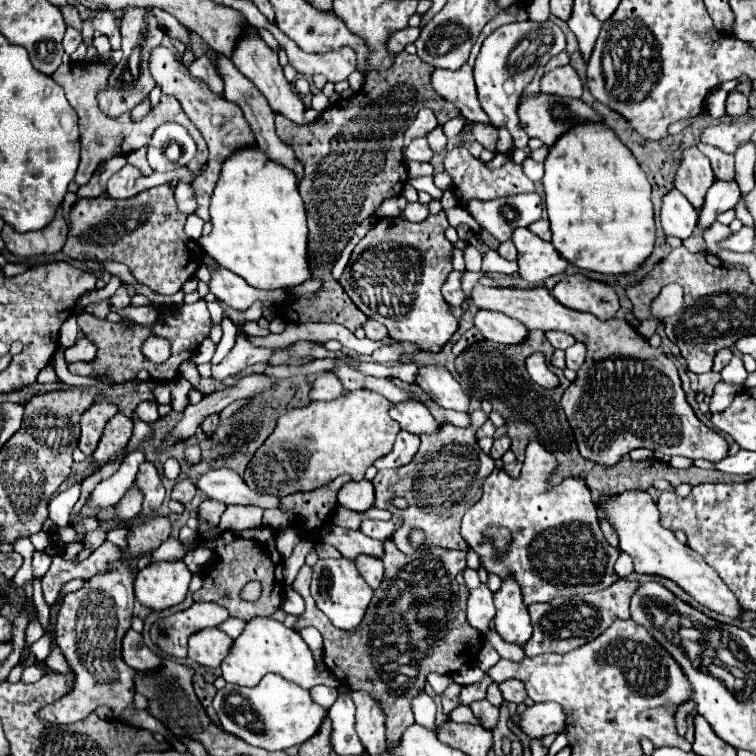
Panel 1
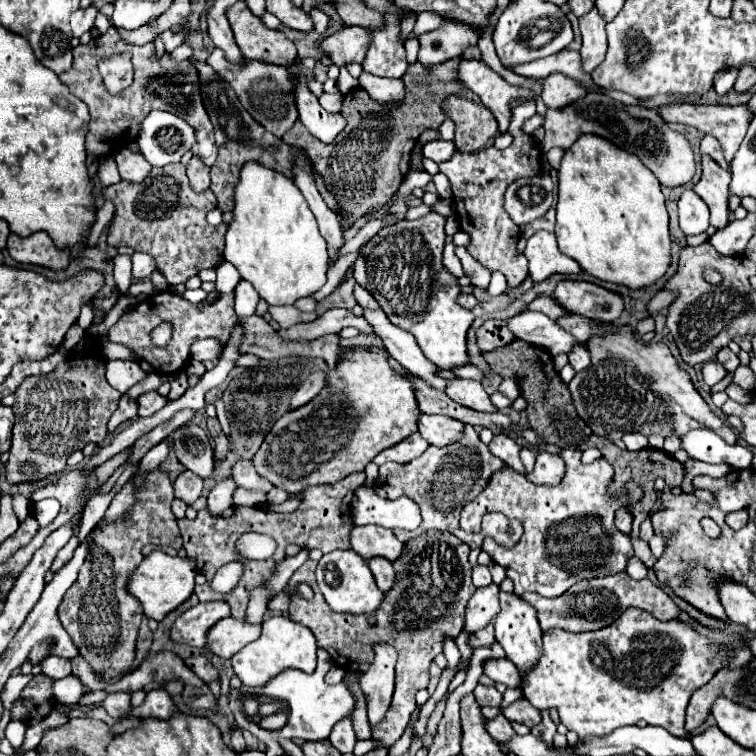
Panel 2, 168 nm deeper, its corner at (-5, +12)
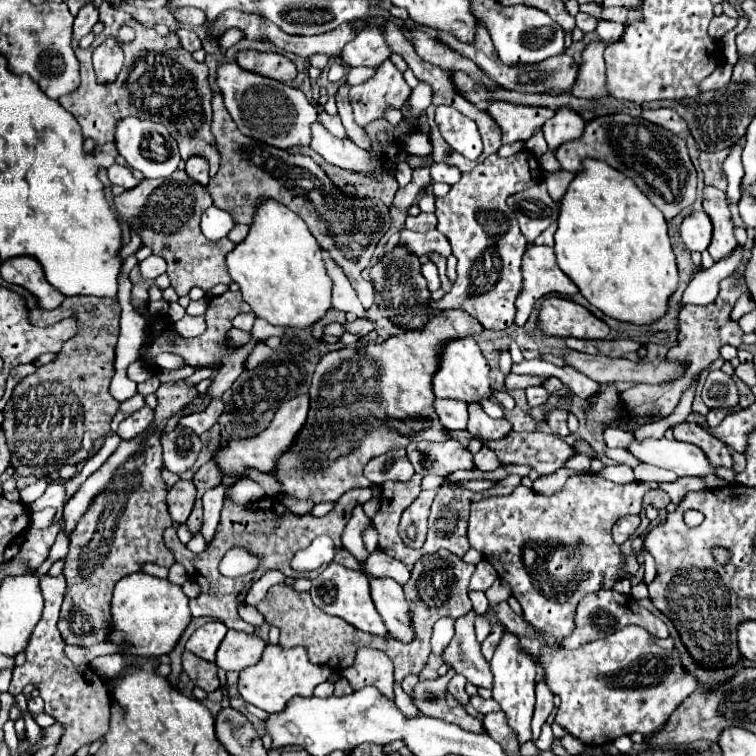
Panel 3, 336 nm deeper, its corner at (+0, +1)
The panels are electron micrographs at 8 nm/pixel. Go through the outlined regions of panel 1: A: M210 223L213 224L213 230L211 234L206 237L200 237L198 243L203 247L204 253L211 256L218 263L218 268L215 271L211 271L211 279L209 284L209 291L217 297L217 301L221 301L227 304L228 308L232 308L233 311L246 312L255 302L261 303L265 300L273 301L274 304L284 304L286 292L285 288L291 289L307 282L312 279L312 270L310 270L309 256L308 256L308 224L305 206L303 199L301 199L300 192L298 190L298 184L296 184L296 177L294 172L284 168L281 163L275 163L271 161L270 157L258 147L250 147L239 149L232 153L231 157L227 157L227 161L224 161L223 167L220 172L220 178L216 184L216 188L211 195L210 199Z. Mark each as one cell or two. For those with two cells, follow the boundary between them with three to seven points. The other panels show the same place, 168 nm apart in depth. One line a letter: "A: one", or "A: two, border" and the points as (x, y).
A: two, border (218, 267), (222, 266), (235, 272), (250, 285), (260, 289), (283, 290)

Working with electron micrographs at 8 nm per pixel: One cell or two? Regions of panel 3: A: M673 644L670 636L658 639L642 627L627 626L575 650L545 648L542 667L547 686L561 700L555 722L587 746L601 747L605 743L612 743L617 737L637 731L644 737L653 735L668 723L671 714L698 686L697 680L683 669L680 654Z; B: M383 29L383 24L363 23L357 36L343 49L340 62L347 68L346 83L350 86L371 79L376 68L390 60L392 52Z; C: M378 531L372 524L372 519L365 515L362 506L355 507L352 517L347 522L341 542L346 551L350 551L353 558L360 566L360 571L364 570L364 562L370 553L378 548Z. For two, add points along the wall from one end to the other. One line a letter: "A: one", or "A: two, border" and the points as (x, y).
A: one
B: two, border (347, 68), (360, 65), (375, 68)
C: two, border (371, 524), (364, 530), (361, 536), (364, 549), (369, 554)

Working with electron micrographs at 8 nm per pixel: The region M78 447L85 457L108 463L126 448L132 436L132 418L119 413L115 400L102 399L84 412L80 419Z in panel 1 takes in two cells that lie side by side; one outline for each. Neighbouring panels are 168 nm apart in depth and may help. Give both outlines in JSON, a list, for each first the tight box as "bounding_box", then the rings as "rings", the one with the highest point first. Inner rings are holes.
[{"bounding_box":[78,399,119,457],"rings":[[[102,399],[91,406],[90,410],[84,412],[80,419],[81,432],[78,447],[85,457],[95,453],[101,438],[103,437],[105,425],[110,418],[119,413],[119,406],[115,400]]]},{"bounding_box":[92,413,133,464],"rings":[[[121,413],[110,418],[105,425],[103,437],[92,455],[94,461],[97,464],[108,463],[122,449],[126,448],[132,436],[133,427],[132,418]]]}]

